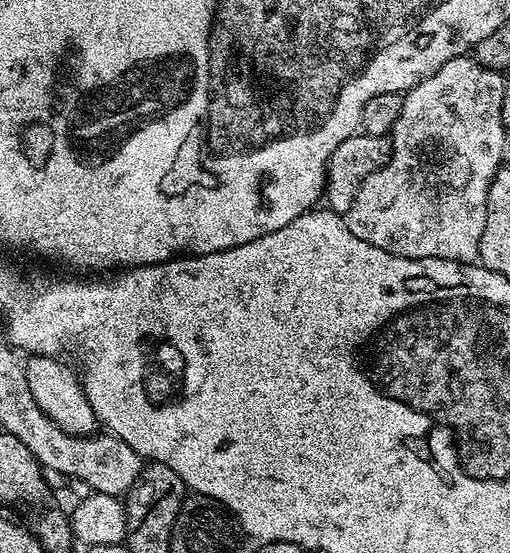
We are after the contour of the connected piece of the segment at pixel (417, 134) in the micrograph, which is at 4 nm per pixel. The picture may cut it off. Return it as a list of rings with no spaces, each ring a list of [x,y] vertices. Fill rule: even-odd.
[[[461,56],[442,64],[438,72],[424,78],[403,95],[401,112],[395,117],[390,131],[394,139],[392,159],[382,168],[378,168],[378,172],[366,178],[362,188],[358,188],[358,196],[354,196],[352,201],[351,217],[356,217],[355,225],[359,233],[367,238],[372,246],[377,246],[403,258],[441,258],[461,264],[476,262],[476,259],[472,257],[472,211],[475,210],[475,204],[472,203],[472,86],[476,86],[476,78],[480,78],[480,65],[476,62],[475,57]]]

